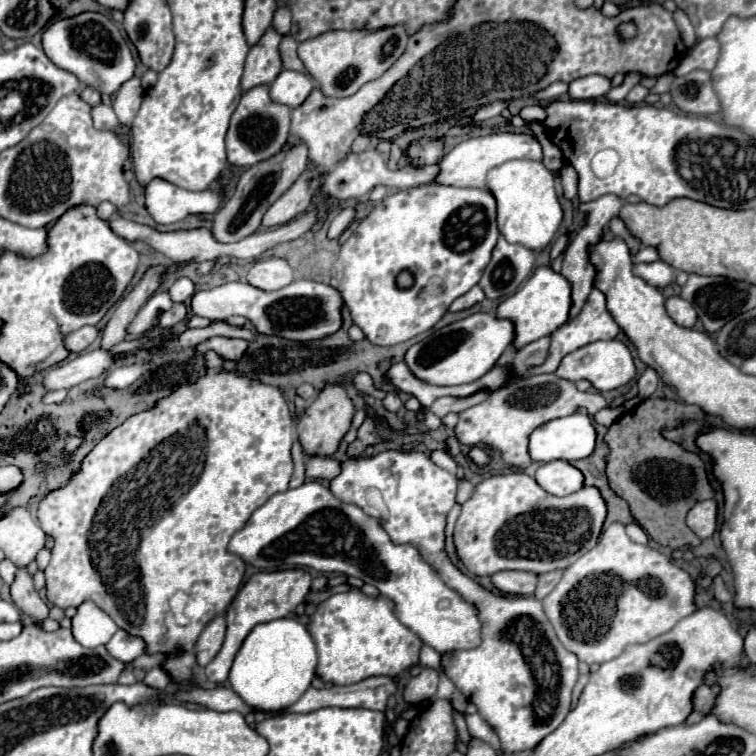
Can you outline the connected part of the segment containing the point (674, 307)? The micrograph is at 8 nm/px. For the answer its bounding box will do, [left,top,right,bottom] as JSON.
[665,297,697,327]

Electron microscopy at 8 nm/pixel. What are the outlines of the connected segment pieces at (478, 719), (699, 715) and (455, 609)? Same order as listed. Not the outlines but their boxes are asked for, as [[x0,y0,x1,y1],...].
[[465,713,501,751],[685,683,721,725],[229,481,483,653]]

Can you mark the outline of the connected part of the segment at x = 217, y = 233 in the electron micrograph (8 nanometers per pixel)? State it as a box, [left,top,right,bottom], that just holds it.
[213,143,307,243]

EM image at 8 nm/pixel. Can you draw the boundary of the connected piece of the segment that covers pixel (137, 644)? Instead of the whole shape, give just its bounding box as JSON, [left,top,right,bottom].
[105,629,143,663]

